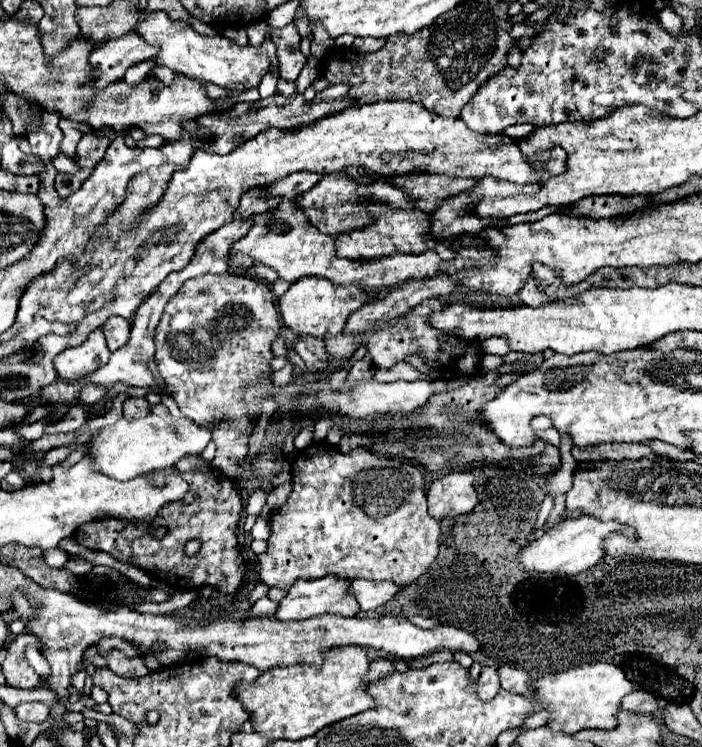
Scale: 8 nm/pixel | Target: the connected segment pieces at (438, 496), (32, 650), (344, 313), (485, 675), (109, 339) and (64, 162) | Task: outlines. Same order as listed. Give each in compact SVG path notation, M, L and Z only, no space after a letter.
M448 473L428 487L428 513L446 519L470 513L478 503L472 473Z
M28 647L28 649L26 649L26 659L28 659L30 667L32 667L42 679L48 679L48 677L50 677L50 665L48 665L48 661L36 651L36 647Z
M304 277L296 281L286 293L278 299L282 321L294 335L310 335L310 337L326 337L326 333L336 335L344 329L346 319L352 311L372 301L372 294L355 285L337 286L330 280L321 277Z
M484 667L476 685L478 685L476 691L478 691L480 699L484 699L484 701L494 699L496 693L500 691L500 679L498 679L496 667Z
M108 317L102 325L102 331L106 335L106 345L110 351L120 349L128 337L130 337L130 323L124 317Z
M60 155L60 157L56 157L54 159L54 167L58 169L58 171L62 171L62 173L70 173L70 175L74 175L74 173L78 173L80 171L80 167L78 167L78 163L76 163L76 157L66 157L66 155Z

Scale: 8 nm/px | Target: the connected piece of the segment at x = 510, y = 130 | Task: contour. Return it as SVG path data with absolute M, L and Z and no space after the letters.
M517 124L507 127L504 133L513 138L523 138L531 134L535 129L536 126L531 124Z

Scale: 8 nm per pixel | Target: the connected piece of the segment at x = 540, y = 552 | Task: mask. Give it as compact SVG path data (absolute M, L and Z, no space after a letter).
M580 515L580 517L566 517L558 525L554 525L550 531L546 531L540 539L536 539L532 545L528 545L520 553L520 563L528 571L538 573L580 573L590 567L594 567L606 553L602 549L602 543L606 535L612 531L620 531L626 537L634 537L632 527L622 527L616 521L600 521L592 515Z

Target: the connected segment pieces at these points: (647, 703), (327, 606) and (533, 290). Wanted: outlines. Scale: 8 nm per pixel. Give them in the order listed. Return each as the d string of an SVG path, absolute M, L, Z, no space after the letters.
M632 691L630 695L626 695L622 699L620 709L630 711L630 713L652 713L656 709L660 709L664 705L662 699L654 699L650 693L646 691Z
M322 577L322 579L314 579L314 581L296 581L294 587L288 591L288 595L280 601L280 607L276 611L276 619L294 619L294 621L300 621L300 619L310 619L310 617L318 617L318 615L326 615L326 613L332 613L332 615L344 615L344 617L354 617L360 613L360 607L356 603L356 599L352 599L352 595L348 595L348 581L346 579L340 579L340 577Z
M530 277L530 279L526 281L526 285L520 289L518 297L522 299L522 303L524 303L524 305L532 305L532 307L538 307L540 303L550 301L550 297L546 297L544 293L540 293L540 291L538 291L534 277Z

